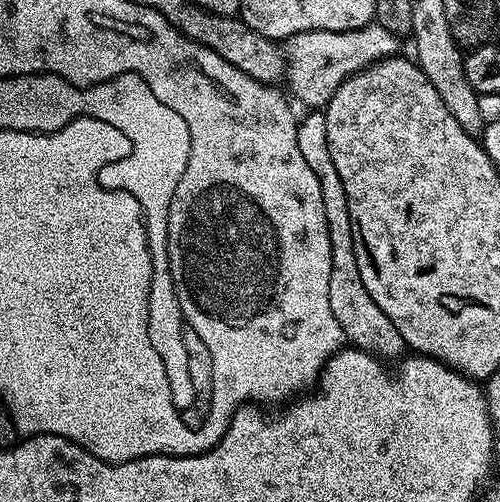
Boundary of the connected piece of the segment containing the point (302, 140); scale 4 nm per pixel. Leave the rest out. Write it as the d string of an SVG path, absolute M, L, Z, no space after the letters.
M321 111L306 113L309 114L298 120L297 138L299 152L303 154L307 167L315 171L315 179L319 179L319 191L323 191L323 211L327 215L327 235L331 239L331 288L327 290L327 299L331 299L331 312L335 314L335 319L339 319L339 327L346 342L372 357L400 358L407 349L403 335L399 335L395 323L391 323L391 319L383 315L383 307L379 307L379 303L371 299L367 287L363 287L363 275L359 275L351 215L347 211L347 191L343 191L343 179L339 179L339 171L335 171L335 163L331 160L331 151L327 147L327 119Z

